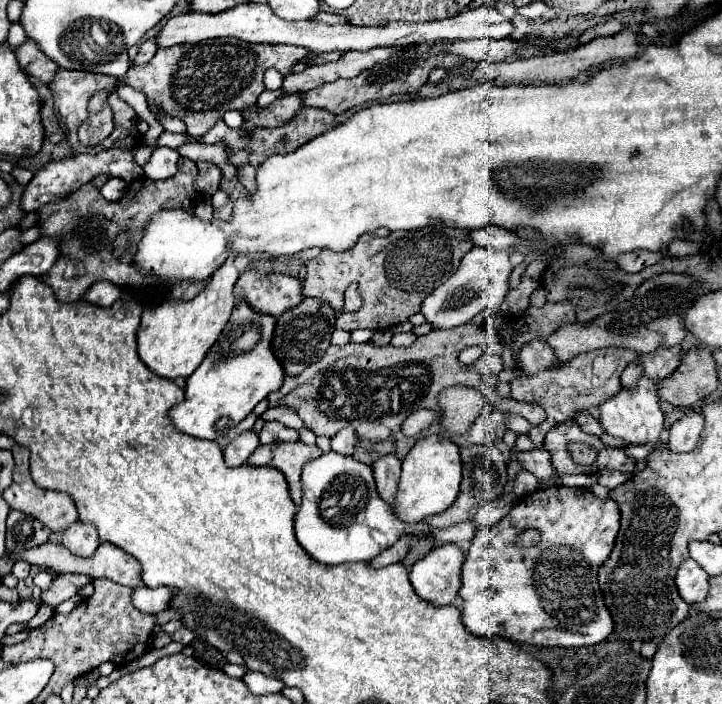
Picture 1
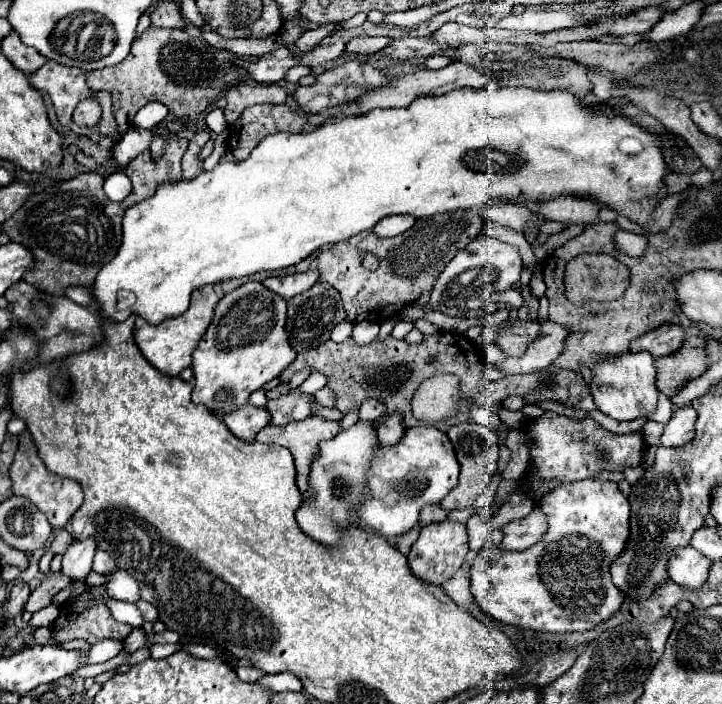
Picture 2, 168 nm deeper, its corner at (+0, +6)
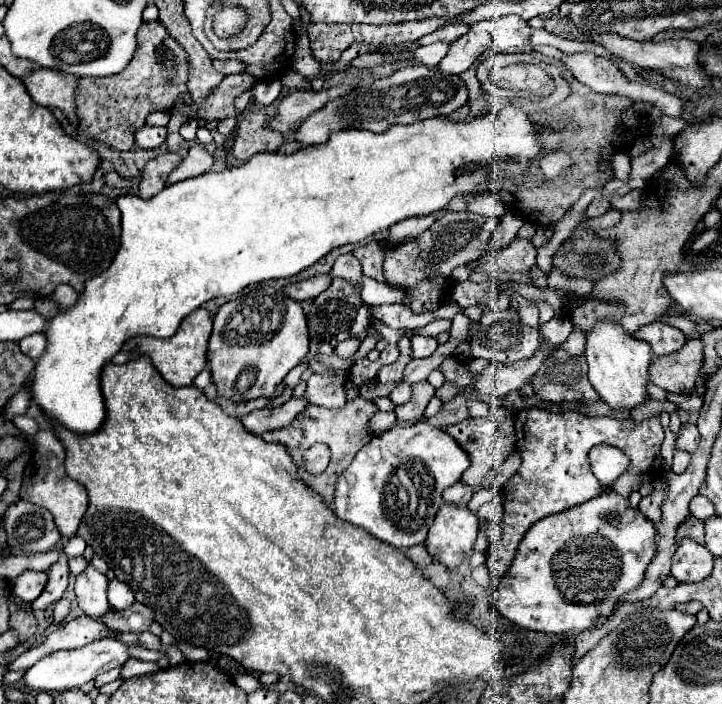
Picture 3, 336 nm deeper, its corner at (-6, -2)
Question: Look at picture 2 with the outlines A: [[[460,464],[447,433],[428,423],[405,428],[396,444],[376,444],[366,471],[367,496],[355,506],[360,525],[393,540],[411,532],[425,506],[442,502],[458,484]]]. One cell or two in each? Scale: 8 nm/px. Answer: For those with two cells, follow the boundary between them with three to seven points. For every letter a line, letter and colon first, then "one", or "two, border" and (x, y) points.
A: one

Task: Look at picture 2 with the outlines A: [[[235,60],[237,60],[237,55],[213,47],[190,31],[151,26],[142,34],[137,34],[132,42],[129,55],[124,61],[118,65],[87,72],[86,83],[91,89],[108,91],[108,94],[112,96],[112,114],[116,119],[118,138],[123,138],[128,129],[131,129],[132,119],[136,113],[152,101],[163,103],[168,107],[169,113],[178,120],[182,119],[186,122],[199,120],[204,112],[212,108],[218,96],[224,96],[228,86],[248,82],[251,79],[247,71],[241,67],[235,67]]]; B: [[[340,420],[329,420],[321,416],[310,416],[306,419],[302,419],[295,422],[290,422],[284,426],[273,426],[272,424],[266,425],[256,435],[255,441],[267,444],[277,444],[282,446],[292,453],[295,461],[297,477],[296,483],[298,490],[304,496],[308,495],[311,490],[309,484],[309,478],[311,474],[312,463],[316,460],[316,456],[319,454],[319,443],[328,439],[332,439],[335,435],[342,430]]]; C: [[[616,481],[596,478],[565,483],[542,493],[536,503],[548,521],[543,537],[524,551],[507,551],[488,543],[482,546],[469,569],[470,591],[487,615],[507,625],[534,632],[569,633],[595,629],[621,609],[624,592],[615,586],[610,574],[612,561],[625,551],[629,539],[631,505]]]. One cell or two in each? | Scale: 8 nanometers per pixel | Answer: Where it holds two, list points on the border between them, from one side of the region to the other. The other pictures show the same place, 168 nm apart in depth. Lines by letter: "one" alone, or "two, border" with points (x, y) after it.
A: one
B: one
C: one

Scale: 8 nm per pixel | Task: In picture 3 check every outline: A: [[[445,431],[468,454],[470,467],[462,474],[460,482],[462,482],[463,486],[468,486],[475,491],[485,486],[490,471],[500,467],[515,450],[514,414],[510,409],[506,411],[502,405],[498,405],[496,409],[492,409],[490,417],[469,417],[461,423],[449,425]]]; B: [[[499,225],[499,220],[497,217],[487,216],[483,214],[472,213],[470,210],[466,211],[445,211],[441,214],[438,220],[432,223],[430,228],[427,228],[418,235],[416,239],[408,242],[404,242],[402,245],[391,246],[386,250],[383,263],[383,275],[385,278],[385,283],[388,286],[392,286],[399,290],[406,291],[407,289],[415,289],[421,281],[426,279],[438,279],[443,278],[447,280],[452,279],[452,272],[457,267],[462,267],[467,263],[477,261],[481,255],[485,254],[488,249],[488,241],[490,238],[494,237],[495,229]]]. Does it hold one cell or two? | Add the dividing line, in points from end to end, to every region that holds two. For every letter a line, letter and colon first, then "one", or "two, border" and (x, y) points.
A: one
B: one

